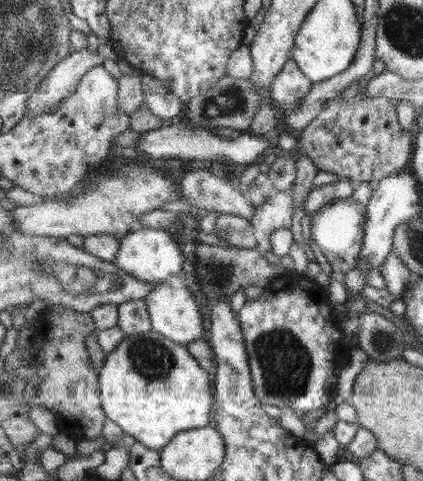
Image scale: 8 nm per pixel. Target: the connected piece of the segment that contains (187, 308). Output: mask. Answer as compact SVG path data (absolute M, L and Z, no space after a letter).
M160 283L144 301L154 331L184 345L204 335L204 321L198 303L188 288Z

